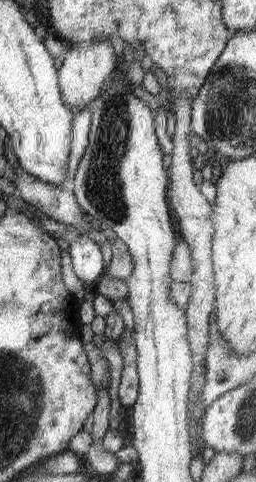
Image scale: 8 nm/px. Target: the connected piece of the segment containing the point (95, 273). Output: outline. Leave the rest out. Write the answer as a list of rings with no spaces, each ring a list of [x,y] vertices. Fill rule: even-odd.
[[[88,235],[79,236],[70,243],[68,251],[76,276],[82,282],[91,283],[104,275],[104,259],[100,247]]]

